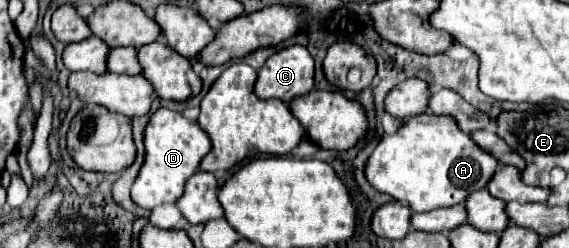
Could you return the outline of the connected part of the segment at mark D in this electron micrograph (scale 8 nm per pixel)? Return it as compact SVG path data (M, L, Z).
M158 109L150 117L144 143L146 159L138 179L132 185L132 201L142 209L152 211L156 205L176 203L184 195L186 181L200 169L200 161L206 157L212 143L208 133L204 133L198 123L188 121L182 113L170 109Z

